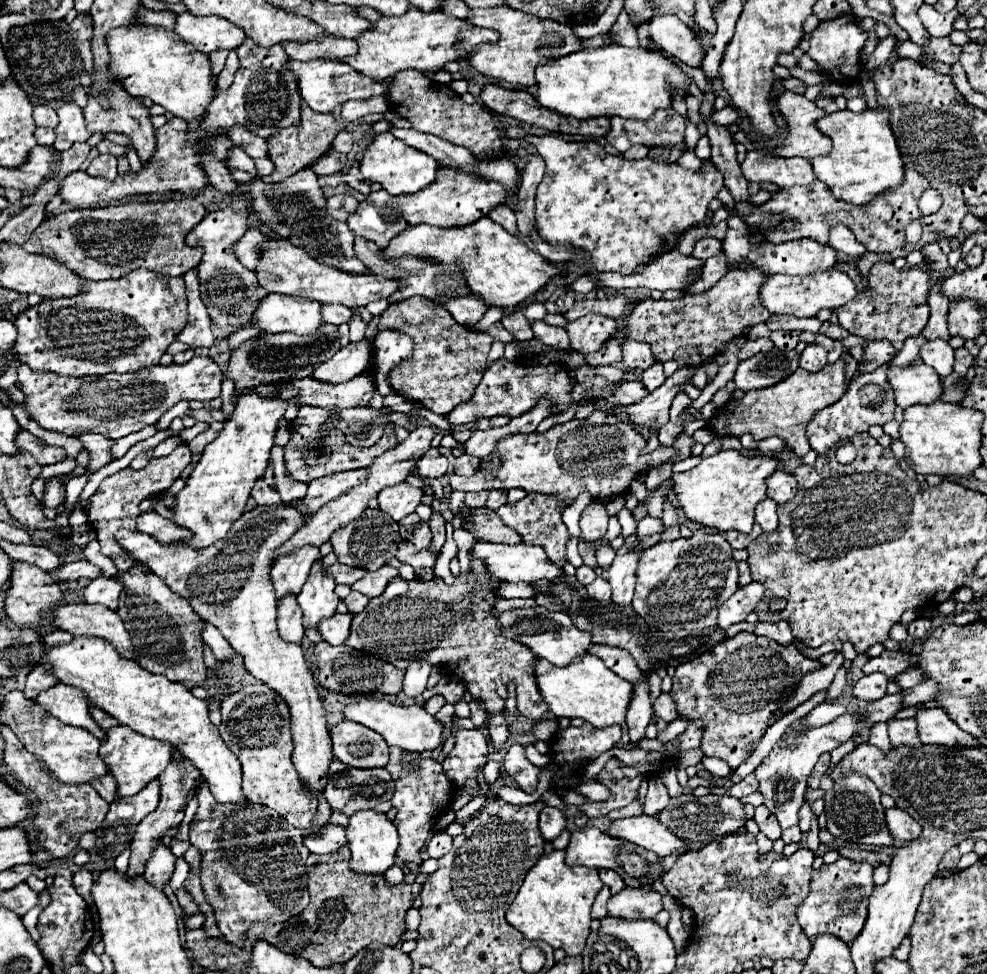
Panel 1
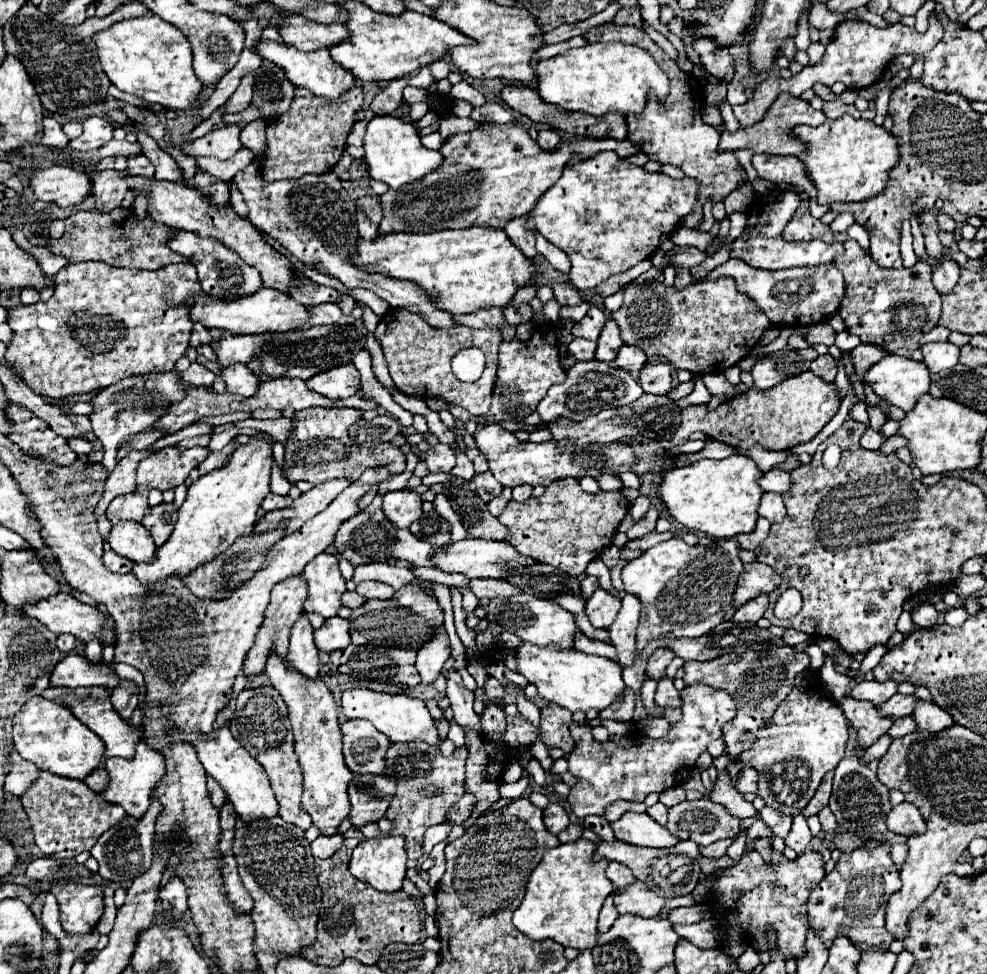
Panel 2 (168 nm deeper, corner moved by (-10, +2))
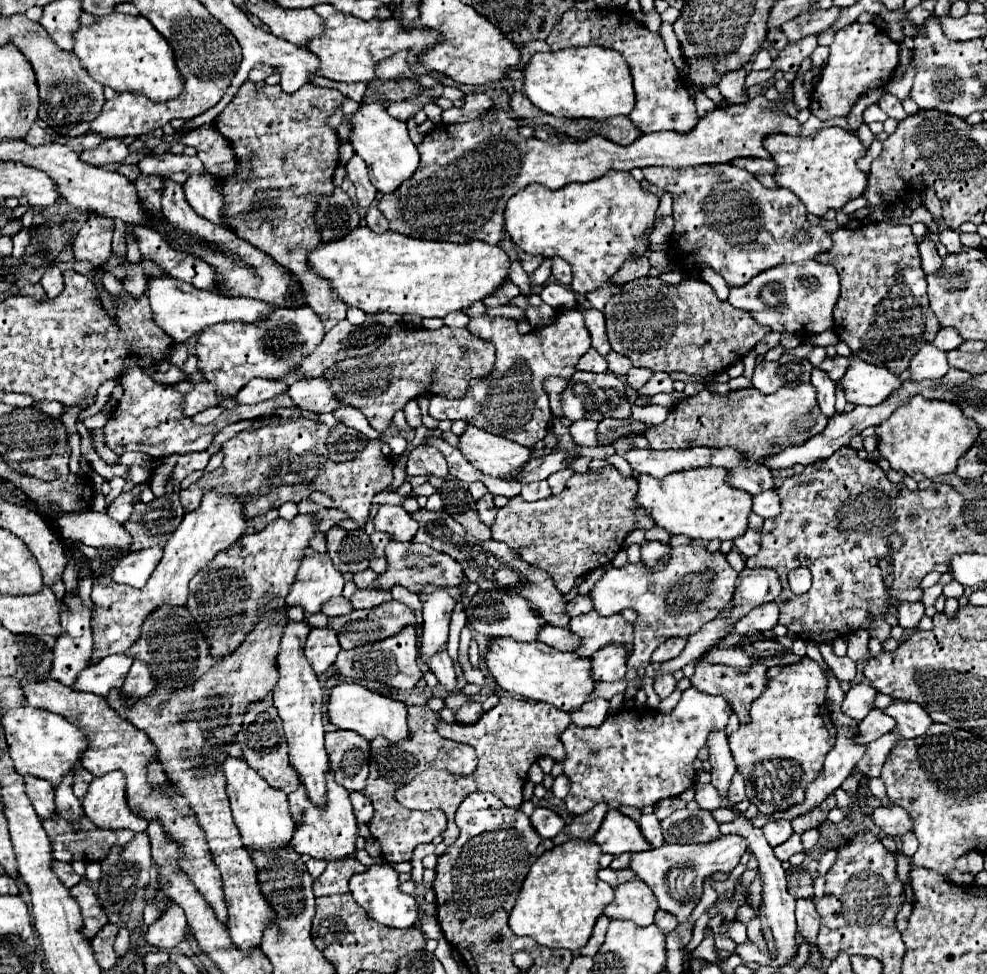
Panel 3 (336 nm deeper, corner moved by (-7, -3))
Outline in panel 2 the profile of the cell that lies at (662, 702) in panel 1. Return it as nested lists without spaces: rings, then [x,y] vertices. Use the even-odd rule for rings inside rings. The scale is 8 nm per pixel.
[[[663,678],[655,692],[655,702],[663,708],[681,708],[681,692],[673,686],[673,680]]]

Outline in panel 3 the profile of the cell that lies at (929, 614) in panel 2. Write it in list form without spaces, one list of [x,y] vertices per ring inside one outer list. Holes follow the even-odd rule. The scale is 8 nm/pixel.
[[[920,601],[898,603],[898,625],[902,629],[914,629],[916,623],[922,619],[922,615],[924,615],[924,605]]]

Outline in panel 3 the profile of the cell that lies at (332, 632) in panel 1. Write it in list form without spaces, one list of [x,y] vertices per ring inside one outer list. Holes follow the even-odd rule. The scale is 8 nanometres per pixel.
[[[328,627],[310,629],[304,655],[310,661],[316,675],[322,675],[336,661],[338,651],[340,651],[340,643],[338,643],[336,631],[330,631]]]

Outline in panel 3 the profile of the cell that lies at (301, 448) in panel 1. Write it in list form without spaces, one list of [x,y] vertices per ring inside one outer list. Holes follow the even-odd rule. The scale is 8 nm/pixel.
[[[310,419],[298,421],[278,421],[264,425],[260,429],[242,431],[238,437],[222,445],[224,461],[212,473],[204,473],[202,479],[192,483],[188,489],[180,491],[180,501],[184,511],[194,511],[200,507],[204,491],[218,491],[218,495],[236,495],[244,505],[244,517],[254,519],[264,511],[278,509],[282,503],[300,503],[308,499],[312,491],[326,493],[336,509],[344,511],[360,529],[366,527],[372,497],[384,491],[392,483],[392,461],[382,455],[381,442],[370,440],[366,448],[353,460],[346,463],[332,463],[328,459],[326,437],[328,427]],[[286,485],[300,485],[300,489],[284,489]]]

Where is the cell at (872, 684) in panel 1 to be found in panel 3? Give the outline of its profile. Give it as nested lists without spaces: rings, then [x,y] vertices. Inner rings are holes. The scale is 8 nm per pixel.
[[[852,685],[852,689],[846,693],[846,697],[842,701],[844,715],[848,715],[860,723],[872,709],[874,697],[876,697],[876,691],[872,685]]]

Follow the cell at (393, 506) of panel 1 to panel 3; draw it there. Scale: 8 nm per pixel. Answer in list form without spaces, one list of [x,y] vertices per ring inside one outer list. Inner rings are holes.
[[[382,505],[372,523],[376,531],[388,533],[392,541],[412,541],[418,531],[418,523],[400,505]]]

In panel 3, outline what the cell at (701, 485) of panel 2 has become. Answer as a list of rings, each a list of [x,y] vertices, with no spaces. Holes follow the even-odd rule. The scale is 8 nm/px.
[[[698,467],[678,471],[662,479],[638,475],[638,495],[634,499],[634,507],[642,507],[654,519],[654,523],[666,529],[670,535],[688,535],[696,541],[736,539],[744,535],[748,527],[752,495],[730,487],[726,479],[728,471],[720,467]]]

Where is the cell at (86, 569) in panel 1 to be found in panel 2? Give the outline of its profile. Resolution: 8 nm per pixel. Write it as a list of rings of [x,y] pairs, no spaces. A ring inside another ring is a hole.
[[[107,550],[107,552],[103,554],[103,564],[105,564],[107,570],[111,570],[111,572],[121,572],[121,574],[129,572],[131,566],[133,566],[133,562],[131,562],[129,558],[123,558],[123,556],[115,554],[113,550]]]

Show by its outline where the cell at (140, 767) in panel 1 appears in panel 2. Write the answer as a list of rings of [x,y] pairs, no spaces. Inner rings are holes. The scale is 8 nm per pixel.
[[[137,742],[135,758],[125,760],[125,758],[107,758],[105,768],[111,776],[111,786],[103,792],[103,798],[107,802],[115,802],[125,808],[125,812],[133,818],[141,818],[151,802],[151,790],[155,790],[155,782],[163,778],[163,754],[157,750],[151,750],[147,742]]]

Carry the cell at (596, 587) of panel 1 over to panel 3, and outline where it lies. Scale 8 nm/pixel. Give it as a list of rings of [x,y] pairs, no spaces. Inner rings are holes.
[[[590,611],[572,617],[568,629],[582,639],[580,647],[574,651],[576,657],[592,657],[594,651],[606,647],[608,643],[620,643],[628,653],[632,653],[632,623],[628,623],[622,615],[600,617],[596,611]]]

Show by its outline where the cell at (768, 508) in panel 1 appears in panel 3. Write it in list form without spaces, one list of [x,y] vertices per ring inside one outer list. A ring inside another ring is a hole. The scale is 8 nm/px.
[[[768,489],[760,495],[754,495],[754,503],[752,503],[752,511],[764,519],[768,517],[776,517],[780,513],[780,499],[776,495],[774,489]]]

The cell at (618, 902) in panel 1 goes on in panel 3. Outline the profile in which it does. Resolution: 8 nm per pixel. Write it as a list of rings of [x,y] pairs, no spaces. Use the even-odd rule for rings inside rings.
[[[634,879],[616,887],[614,901],[604,907],[604,915],[608,919],[630,919],[640,927],[648,927],[654,923],[656,909],[658,903],[652,889],[644,881]]]

